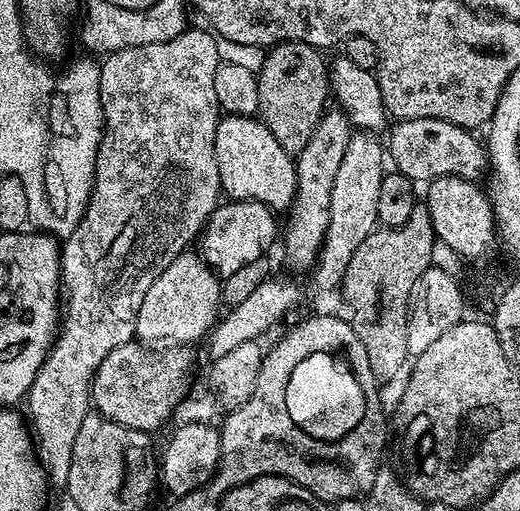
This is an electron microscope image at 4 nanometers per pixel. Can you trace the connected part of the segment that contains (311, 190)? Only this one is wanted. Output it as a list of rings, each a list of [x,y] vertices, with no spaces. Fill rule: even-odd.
[[[339,108],[326,109],[311,140],[307,140],[307,148],[296,155],[297,191],[293,197],[293,205],[287,211],[289,223],[283,226],[283,238],[285,234],[285,258],[297,270],[308,271],[317,261],[317,255],[324,244],[328,218],[331,216],[331,192],[350,135],[351,127],[345,113]]]

